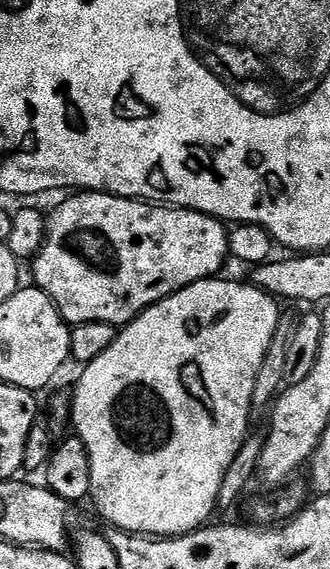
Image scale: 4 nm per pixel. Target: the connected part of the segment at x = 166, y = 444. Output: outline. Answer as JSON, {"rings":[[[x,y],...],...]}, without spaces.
{"rings":[[[209,279],[199,281],[149,309],[139,313],[134,320],[128,322],[117,332],[114,343],[98,355],[89,365],[83,366],[79,371],[80,378],[76,381],[76,390],[71,390],[72,415],[70,425],[75,436],[84,442],[86,451],[90,455],[90,483],[92,492],[90,501],[96,504],[96,509],[109,522],[109,526],[124,530],[125,533],[143,535],[145,537],[180,537],[184,533],[209,524],[212,512],[217,512],[216,500],[222,487],[222,479],[226,479],[226,471],[230,471],[230,463],[238,455],[244,445],[245,437],[249,436],[248,416],[254,413],[252,396],[254,383],[258,375],[258,367],[262,367],[262,359],[266,359],[266,351],[270,351],[270,343],[280,325],[282,310],[279,309],[277,298],[263,293],[251,283],[243,285],[240,281],[220,281]]]}

